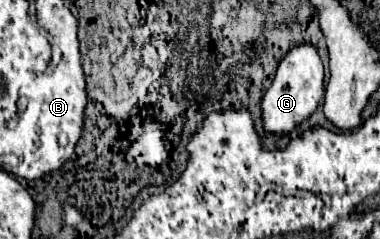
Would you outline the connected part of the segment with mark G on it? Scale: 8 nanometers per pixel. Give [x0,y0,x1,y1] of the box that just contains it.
[262,42,324,134]

